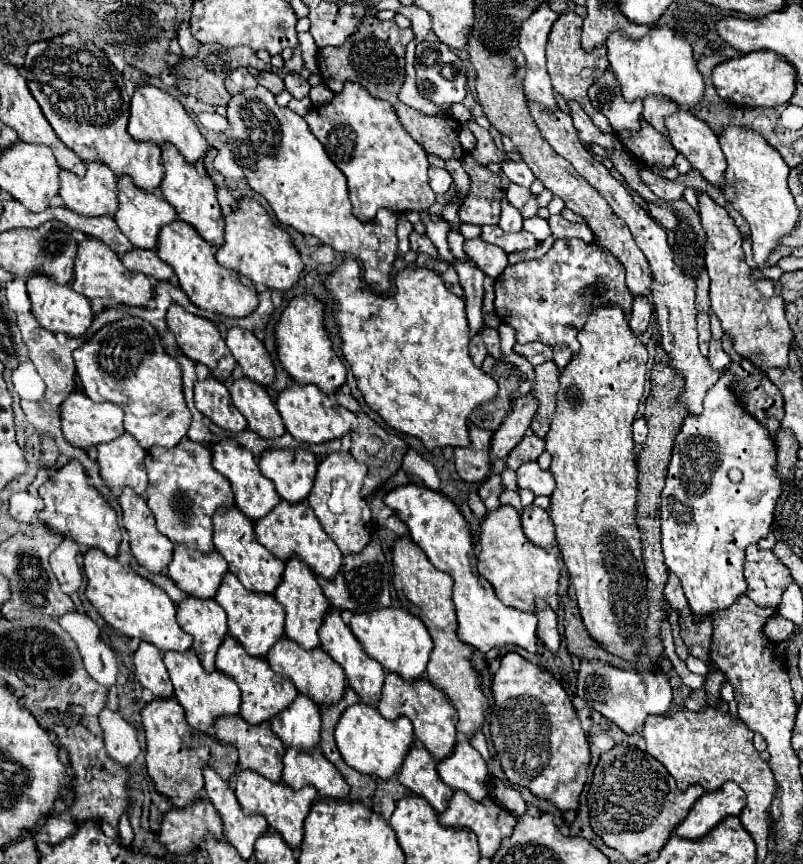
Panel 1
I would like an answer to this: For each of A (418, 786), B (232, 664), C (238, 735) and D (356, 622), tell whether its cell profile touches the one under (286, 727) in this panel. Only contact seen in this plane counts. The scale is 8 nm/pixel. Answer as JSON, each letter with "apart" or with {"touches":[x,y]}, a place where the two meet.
{"A":"apart","B":{"touches":[287,706]},"C":{"touches":[276,734]},"D":"apart"}

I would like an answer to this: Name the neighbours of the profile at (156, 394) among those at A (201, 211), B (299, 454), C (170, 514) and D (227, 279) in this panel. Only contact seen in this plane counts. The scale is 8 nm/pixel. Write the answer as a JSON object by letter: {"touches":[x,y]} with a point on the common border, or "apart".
{"A":"apart","B":"apart","C":{"touches":[167,447]},"D":"apart"}

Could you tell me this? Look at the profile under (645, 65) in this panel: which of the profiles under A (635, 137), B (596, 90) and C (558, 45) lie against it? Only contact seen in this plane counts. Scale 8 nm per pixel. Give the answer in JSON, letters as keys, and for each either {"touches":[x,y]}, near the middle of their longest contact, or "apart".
{"A":"apart","B":{"touches":[620,88]},"C":{"touches":[607,56]}}

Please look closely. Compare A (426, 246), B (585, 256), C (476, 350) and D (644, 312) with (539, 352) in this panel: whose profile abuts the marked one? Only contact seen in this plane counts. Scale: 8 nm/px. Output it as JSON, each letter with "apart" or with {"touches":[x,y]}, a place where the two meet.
{"A":"apart","B":{"touches":[535,341]},"C":"apart","D":"apart"}

